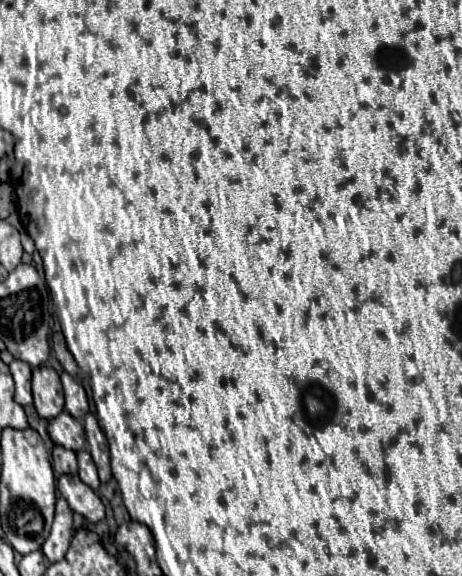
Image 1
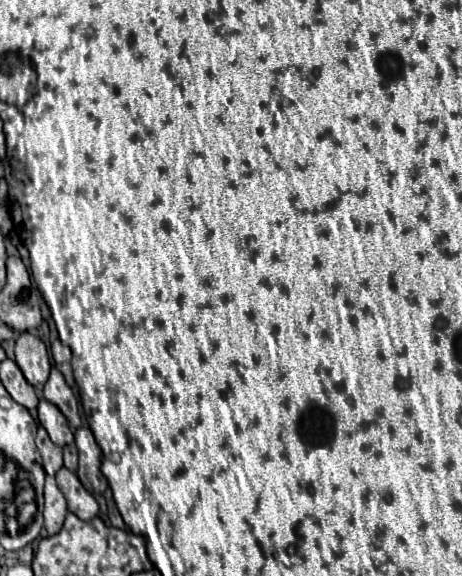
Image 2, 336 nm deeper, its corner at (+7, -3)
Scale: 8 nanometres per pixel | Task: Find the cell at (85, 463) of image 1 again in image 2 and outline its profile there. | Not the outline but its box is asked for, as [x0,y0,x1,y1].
[64,445,78,471]

